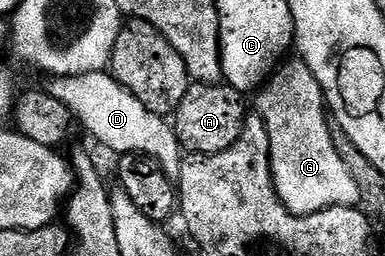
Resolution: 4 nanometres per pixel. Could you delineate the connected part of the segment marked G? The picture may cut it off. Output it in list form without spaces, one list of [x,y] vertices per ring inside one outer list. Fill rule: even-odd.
[[[302,60],[287,62],[280,63],[257,92],[257,115],[269,130],[271,173],[277,194],[295,216],[312,216],[333,206],[354,208],[360,203],[357,182],[353,182],[353,174],[333,146],[333,124],[321,86]]]

